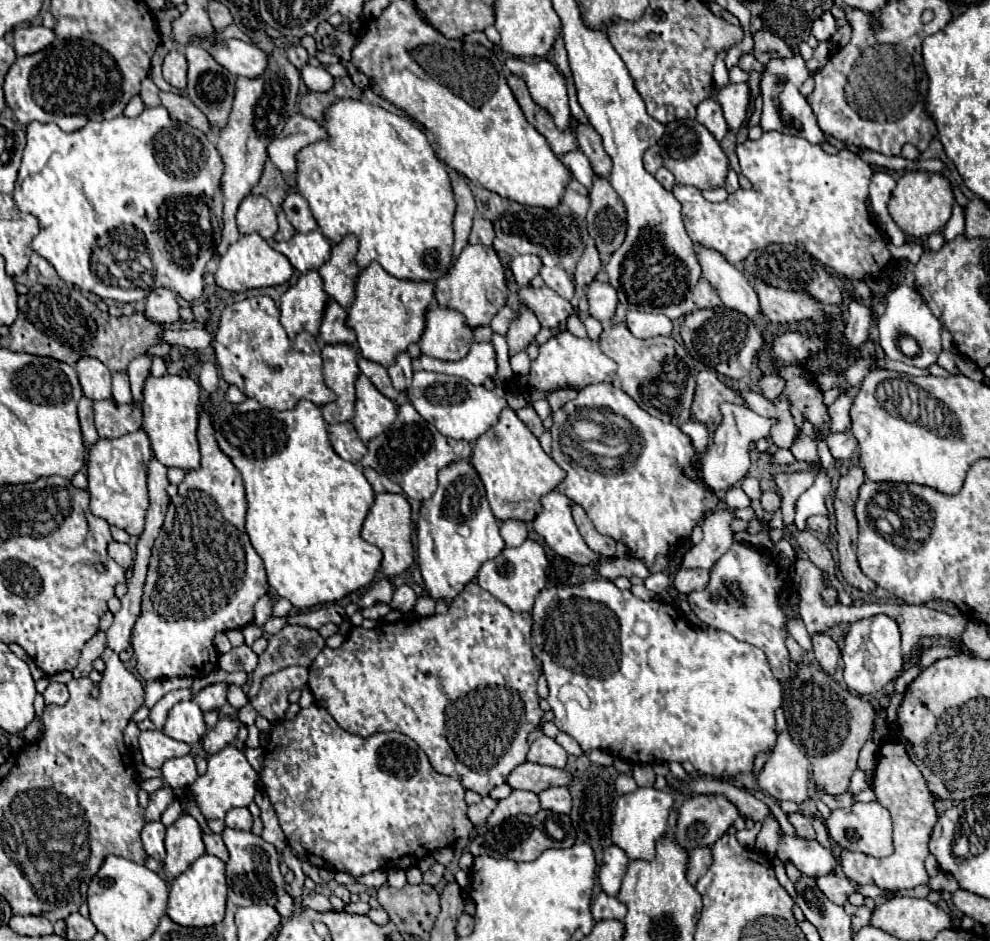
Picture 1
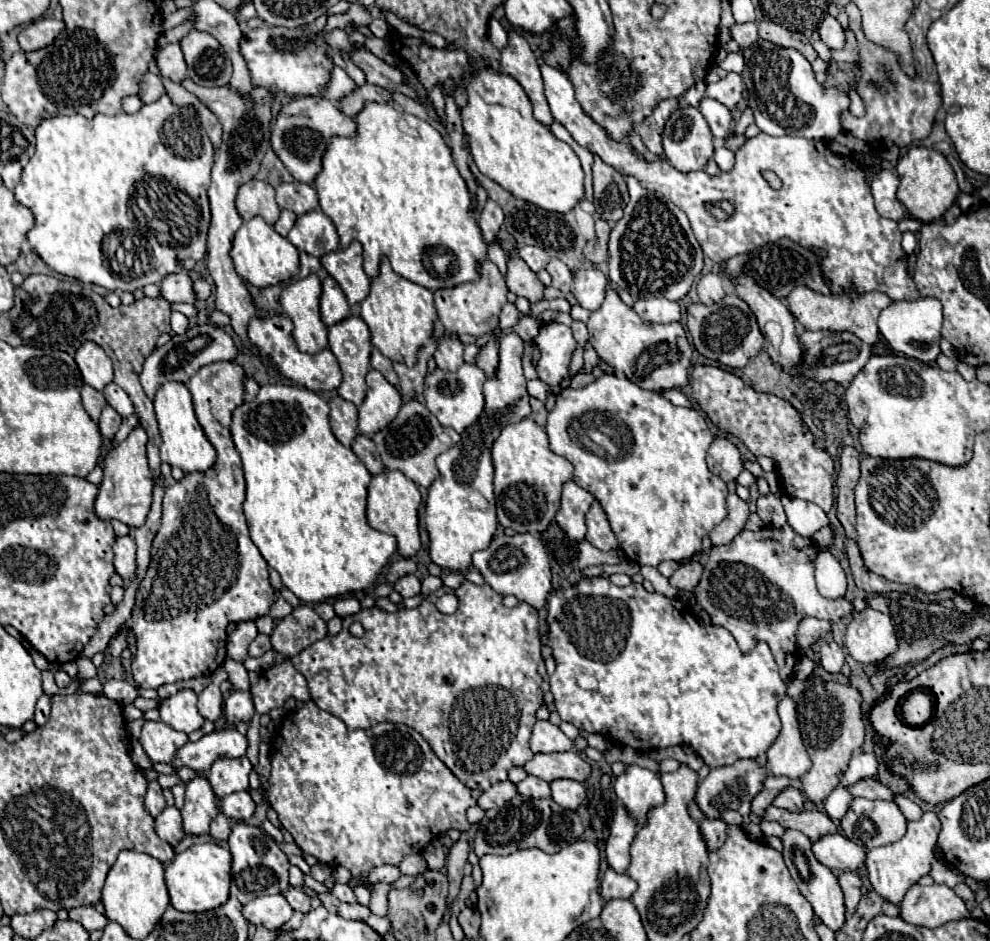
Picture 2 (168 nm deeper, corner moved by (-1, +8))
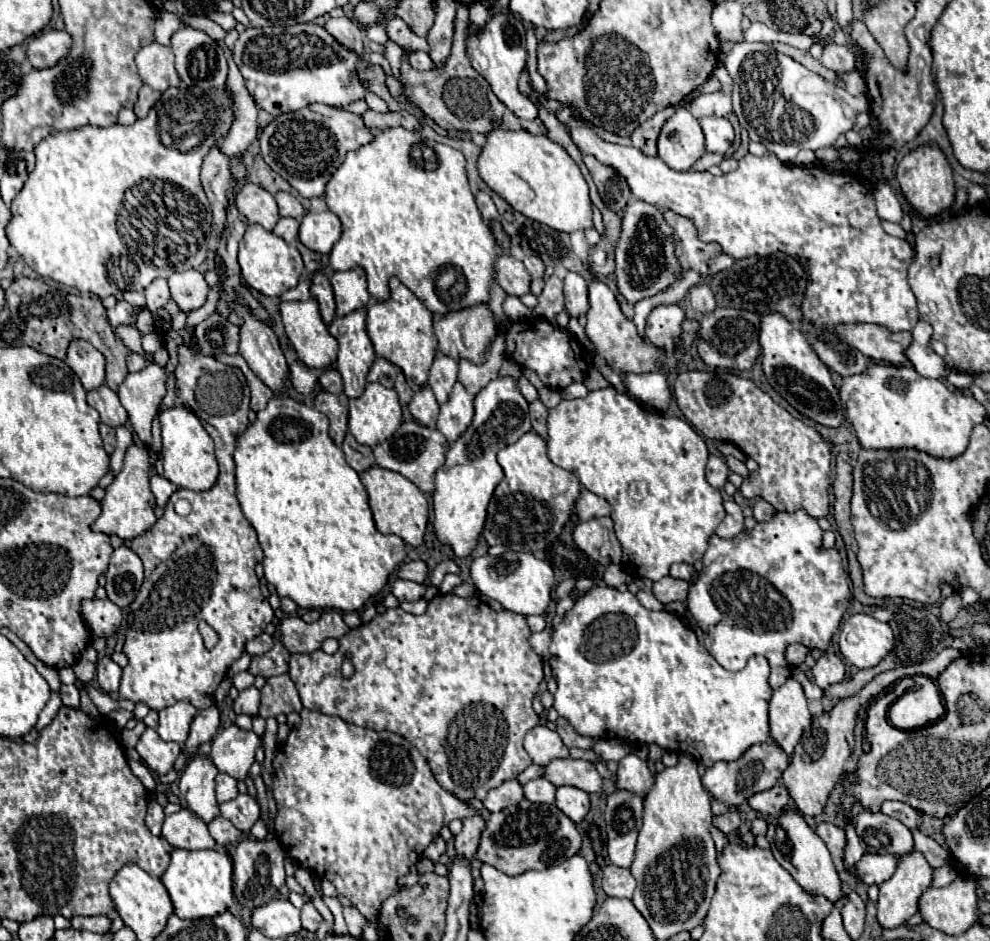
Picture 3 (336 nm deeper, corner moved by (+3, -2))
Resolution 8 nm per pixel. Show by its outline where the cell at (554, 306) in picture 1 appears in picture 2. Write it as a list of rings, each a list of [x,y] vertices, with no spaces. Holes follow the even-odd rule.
[[[521,257],[507,259],[507,287],[517,297],[525,297],[531,303],[543,299],[543,283],[529,269],[529,265]]]

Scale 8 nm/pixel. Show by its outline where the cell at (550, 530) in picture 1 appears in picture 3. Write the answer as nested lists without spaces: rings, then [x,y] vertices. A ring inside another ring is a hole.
[[[581,489],[579,499],[575,501],[575,515],[579,521],[589,521],[597,515],[609,515],[609,503],[587,489]]]

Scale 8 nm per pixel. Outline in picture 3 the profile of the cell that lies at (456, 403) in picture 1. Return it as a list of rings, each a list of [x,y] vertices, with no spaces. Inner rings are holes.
[[[457,381],[449,399],[439,407],[441,413],[437,417],[437,429],[449,443],[455,443],[473,421],[473,395]]]

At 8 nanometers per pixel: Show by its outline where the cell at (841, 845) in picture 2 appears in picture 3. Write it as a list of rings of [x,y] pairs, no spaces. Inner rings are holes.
[[[865,853],[861,861],[855,863],[853,875],[865,885],[879,885],[887,881],[897,865],[897,855],[871,855]]]

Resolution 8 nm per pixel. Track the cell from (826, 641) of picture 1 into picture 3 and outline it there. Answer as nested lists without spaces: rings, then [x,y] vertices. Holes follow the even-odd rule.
[[[823,653],[815,667],[813,667],[813,675],[815,675],[815,683],[819,687],[829,687],[833,683],[841,683],[845,677],[845,665],[843,661],[835,655],[835,653]]]

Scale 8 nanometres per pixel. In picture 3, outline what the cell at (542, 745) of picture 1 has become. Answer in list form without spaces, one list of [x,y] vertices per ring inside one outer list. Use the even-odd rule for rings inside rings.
[[[537,725],[527,733],[525,751],[537,765],[547,765],[551,759],[557,757],[569,757],[569,749],[563,747],[557,731],[551,731],[545,725]]]

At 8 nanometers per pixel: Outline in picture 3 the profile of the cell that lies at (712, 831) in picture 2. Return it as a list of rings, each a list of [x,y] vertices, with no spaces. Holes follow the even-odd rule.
[[[731,809],[729,815],[715,817],[715,819],[713,819],[713,825],[715,825],[723,835],[729,835],[729,833],[733,833],[733,831],[741,825],[741,817],[739,817],[739,813],[737,813],[735,809]]]

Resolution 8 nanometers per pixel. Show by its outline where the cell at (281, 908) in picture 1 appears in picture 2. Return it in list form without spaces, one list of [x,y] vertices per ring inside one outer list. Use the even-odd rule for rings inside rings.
[[[289,887],[289,889],[285,891],[285,897],[287,897],[287,901],[293,905],[295,911],[301,911],[301,913],[309,913],[309,911],[311,911],[311,897],[307,895],[305,889]]]

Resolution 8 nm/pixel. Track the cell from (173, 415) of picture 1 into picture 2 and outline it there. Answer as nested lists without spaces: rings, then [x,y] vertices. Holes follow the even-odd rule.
[[[169,381],[169,385],[163,385],[157,395],[155,395],[155,415],[159,421],[159,431],[163,437],[163,445],[161,445],[161,461],[169,463],[171,467],[179,467],[185,473],[193,473],[193,471],[207,471],[213,467],[217,453],[215,447],[209,443],[209,439],[203,433],[203,427],[199,425],[195,411],[193,411],[193,401],[191,401],[191,393],[185,387],[185,383],[177,383],[177,381]]]

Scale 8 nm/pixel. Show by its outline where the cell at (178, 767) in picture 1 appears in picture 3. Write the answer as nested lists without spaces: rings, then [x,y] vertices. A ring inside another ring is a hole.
[[[231,725],[213,737],[209,759],[213,759],[219,773],[245,781],[259,747],[261,737],[257,737],[253,731],[243,731],[237,725]]]

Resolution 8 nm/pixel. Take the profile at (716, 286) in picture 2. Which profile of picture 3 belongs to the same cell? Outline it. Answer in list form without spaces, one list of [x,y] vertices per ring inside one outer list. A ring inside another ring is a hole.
[[[695,285],[689,289],[689,299],[691,307],[699,313],[709,313],[715,311],[715,297],[709,285]]]

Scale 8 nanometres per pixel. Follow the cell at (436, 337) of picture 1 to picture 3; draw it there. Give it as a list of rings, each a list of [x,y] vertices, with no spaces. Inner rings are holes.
[[[435,357],[429,371],[429,387],[439,403],[445,403],[453,383],[457,381],[457,361],[451,357]]]

